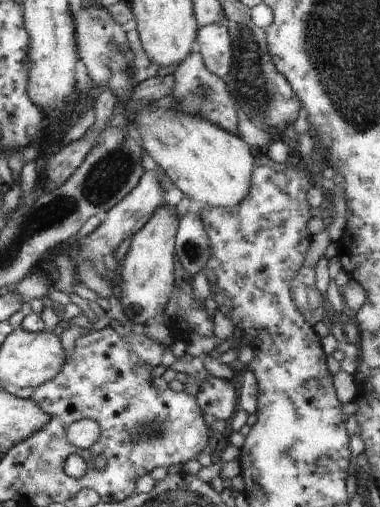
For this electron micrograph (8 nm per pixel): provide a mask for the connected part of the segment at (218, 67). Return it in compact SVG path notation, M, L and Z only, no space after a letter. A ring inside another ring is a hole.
M209 24L198 29L195 49L200 53L207 71L219 78L229 74L233 59L231 43L231 35L224 24Z

